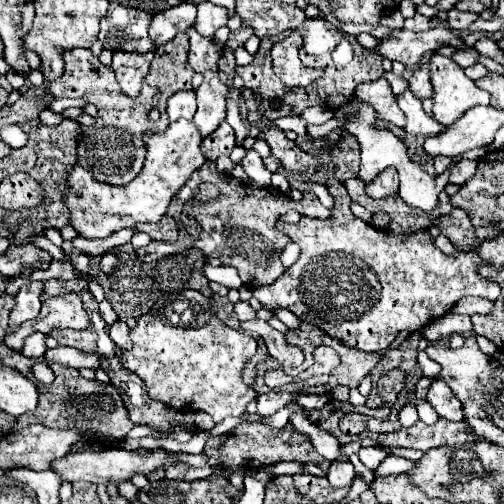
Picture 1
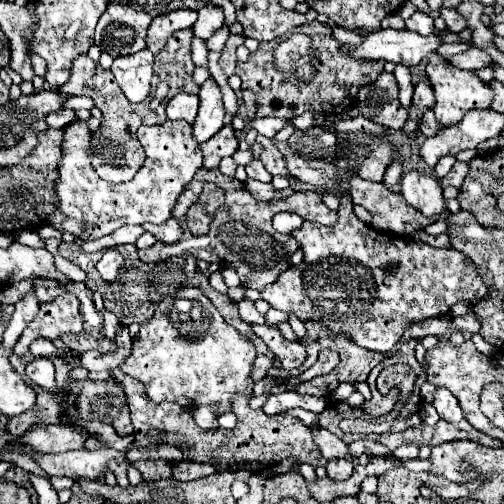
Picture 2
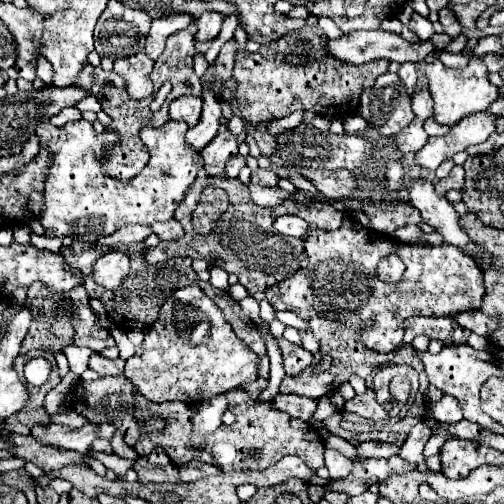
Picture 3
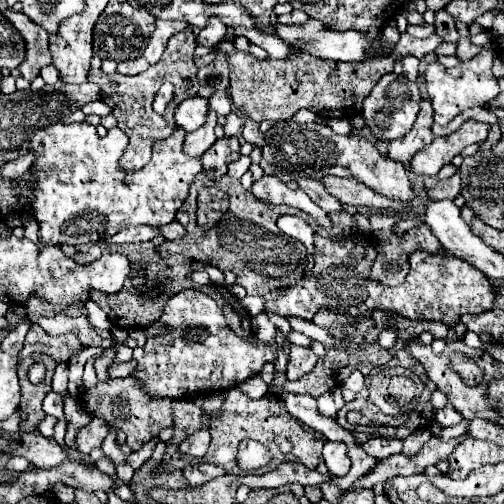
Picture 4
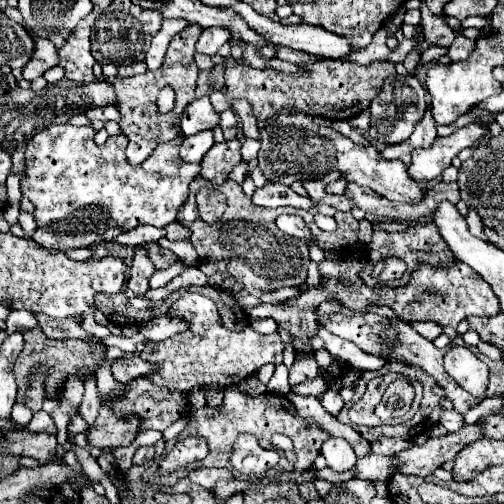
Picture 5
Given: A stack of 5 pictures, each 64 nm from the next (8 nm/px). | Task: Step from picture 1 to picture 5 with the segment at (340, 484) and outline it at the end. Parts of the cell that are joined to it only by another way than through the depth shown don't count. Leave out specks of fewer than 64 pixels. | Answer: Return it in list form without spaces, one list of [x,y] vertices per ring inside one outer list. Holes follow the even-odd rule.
[[[328,438],[322,444],[322,456],[326,458],[328,466],[336,472],[346,472],[356,464],[356,454],[352,446],[342,438]]]

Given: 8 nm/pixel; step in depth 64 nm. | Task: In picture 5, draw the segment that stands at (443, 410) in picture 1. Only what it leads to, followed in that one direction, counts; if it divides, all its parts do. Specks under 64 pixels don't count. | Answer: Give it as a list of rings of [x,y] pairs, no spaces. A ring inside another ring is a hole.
[[[442,410],[440,414],[440,424],[448,430],[448,432],[458,432],[464,424],[464,416],[458,414],[456,410]]]

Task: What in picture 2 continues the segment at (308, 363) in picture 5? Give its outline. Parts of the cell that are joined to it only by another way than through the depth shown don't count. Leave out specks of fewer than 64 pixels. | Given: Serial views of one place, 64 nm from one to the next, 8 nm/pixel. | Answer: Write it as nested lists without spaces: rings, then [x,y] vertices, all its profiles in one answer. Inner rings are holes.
[[[252,324],[252,332],[266,342],[266,346],[274,352],[284,370],[294,370],[306,360],[304,346],[300,342],[286,340],[276,328],[268,324]]]

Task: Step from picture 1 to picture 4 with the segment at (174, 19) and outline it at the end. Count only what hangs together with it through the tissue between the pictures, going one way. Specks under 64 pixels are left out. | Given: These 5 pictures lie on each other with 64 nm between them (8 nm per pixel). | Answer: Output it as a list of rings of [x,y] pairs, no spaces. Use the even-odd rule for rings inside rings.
[[[156,20],[156,28],[150,36],[150,42],[144,50],[144,58],[150,62],[150,64],[156,64],[166,48],[166,42],[172,34],[184,30],[188,24],[186,22],[178,22],[178,20]]]

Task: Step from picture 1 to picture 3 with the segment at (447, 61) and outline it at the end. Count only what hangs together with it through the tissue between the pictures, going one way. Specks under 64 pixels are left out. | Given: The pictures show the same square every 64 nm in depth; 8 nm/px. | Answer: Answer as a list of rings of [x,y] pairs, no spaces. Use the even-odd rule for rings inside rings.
[[[434,58],[426,64],[426,76],[428,76],[428,88],[434,98],[434,120],[438,124],[454,126],[468,114],[484,112],[490,108],[492,100],[496,100],[496,86],[488,82],[488,70],[480,62],[470,62],[464,70],[452,70],[446,68],[440,58]]]

